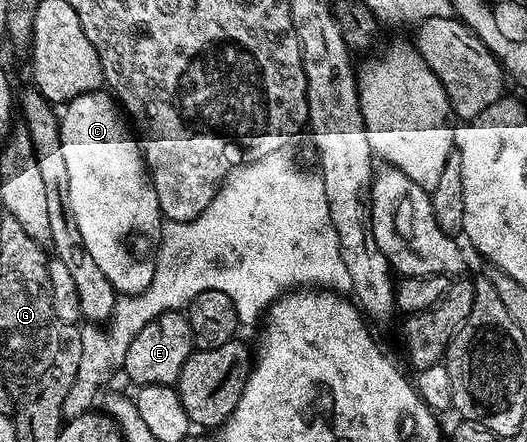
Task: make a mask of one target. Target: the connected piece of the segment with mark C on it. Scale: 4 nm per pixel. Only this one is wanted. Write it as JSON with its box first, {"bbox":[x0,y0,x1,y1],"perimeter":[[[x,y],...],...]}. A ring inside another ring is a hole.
{"bbox":[58,89,165,296],"perimeter":[[[103,89],[72,99],[62,108],[58,118],[62,156],[68,173],[68,203],[81,231],[84,249],[92,254],[97,267],[120,296],[139,295],[153,281],[159,238],[165,222],[155,186],[143,161],[141,144],[125,122],[116,100]]]}

